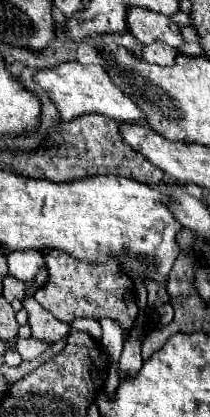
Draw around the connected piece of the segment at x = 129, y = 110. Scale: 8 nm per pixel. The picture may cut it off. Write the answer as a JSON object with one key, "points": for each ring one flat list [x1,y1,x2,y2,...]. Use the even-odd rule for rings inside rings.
{"points":[[65,61,65,63,59,63,57,67,37,71,33,75,33,81,45,93,49,93,49,99,57,107,59,117,63,121,69,121,83,113,99,113,115,121,129,121,129,123,143,121,143,111,127,95,123,95,115,85,111,85,109,75,105,73,101,65,81,65,79,61]]}

